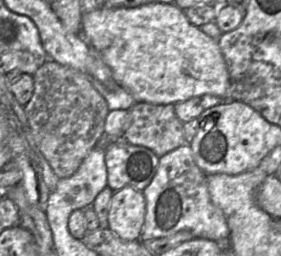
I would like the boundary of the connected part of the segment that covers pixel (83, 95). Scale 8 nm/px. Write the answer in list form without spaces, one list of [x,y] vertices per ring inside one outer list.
[[[52,59],[33,74],[33,95],[24,106],[28,135],[59,179],[72,176],[105,134],[110,109],[90,82],[91,77]]]

